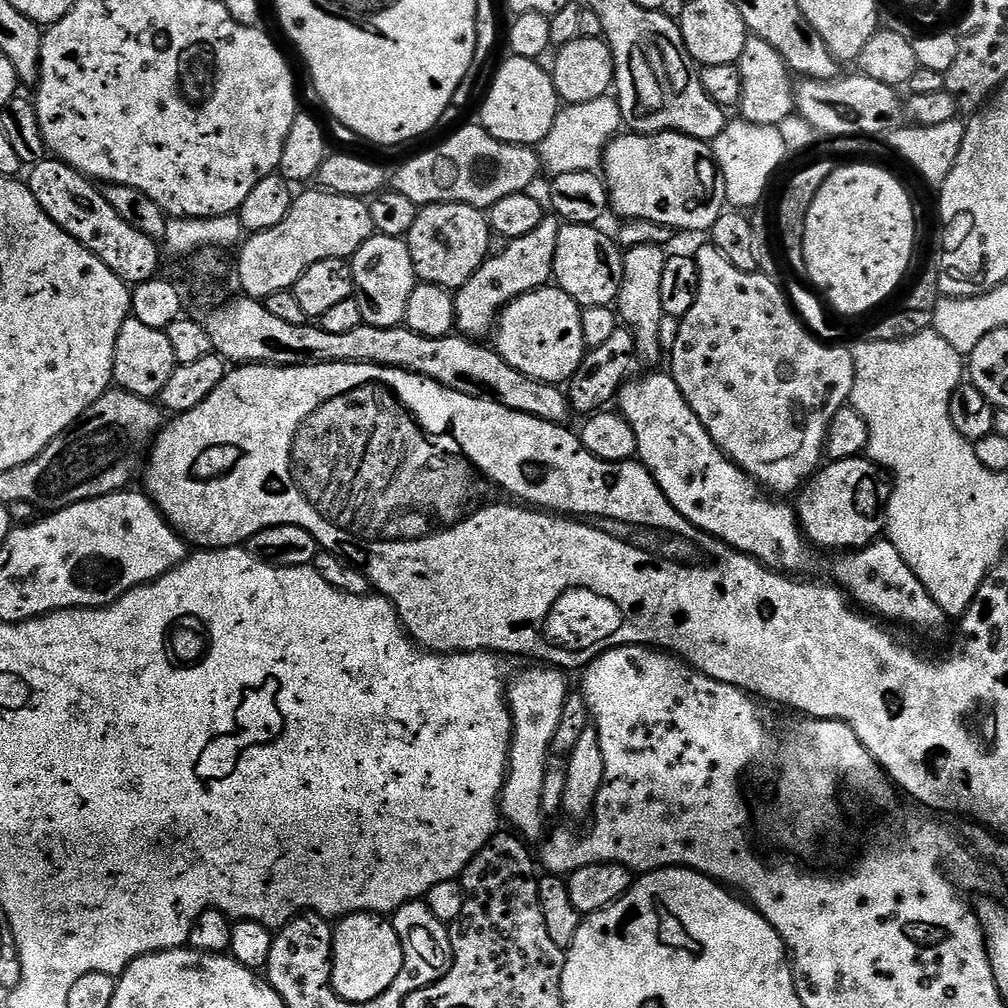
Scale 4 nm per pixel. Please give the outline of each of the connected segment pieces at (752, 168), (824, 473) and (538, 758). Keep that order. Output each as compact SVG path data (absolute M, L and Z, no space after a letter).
M799 114L786 118L778 126L758 126L743 118L732 119L725 125L722 135L712 141L713 156L726 186L727 205L734 210L749 210L764 196L776 170L788 152L804 152L818 134Z
M867 458L825 463L800 489L800 501L795 501L801 532L817 549L855 550L873 544L886 532L886 505L893 483L885 469Z
M532 666L516 677L511 677L506 688L508 709L512 711L512 749L508 755L508 776L500 793L500 807L505 821L513 824L517 833L540 836L546 817L540 808L544 776L550 763L552 739L558 722L564 717L564 704L569 698L568 680L563 671L551 666Z

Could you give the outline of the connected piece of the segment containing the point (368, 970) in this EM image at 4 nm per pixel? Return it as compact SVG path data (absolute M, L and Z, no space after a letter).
M354 912L335 925L332 934L332 988L353 1006L363 1006L382 995L390 982L398 978L403 961L404 941L387 915Z

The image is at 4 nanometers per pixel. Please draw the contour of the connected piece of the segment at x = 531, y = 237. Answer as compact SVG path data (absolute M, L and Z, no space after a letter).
M545 215L538 230L530 230L517 240L508 241L506 251L489 256L483 266L461 288L455 289L456 328L469 338L484 338L493 331L498 317L513 300L526 292L545 287L553 279L554 246L558 246L561 221L555 215Z

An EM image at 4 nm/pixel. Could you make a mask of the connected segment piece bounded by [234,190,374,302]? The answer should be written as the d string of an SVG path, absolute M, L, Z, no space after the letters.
M315 190L316 192L304 192L295 197L289 208L289 213L274 226L273 229L251 233L239 245L240 261L235 261L234 272L240 275L240 288L245 297L263 301L270 294L287 292L314 266L314 262L322 262L322 258L338 258L348 260L357 250L366 243L374 234L370 222L370 210L367 203L358 196L343 196L333 192Z

